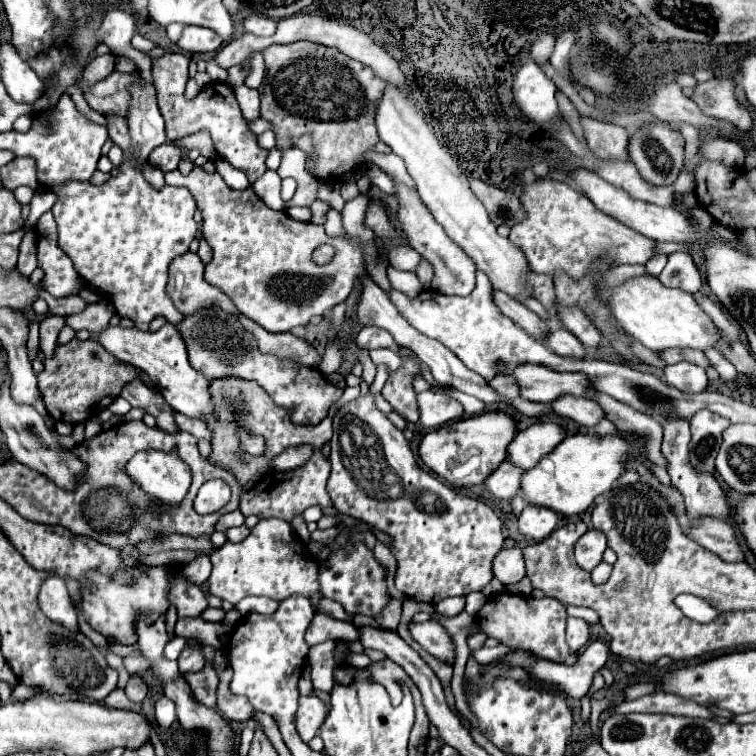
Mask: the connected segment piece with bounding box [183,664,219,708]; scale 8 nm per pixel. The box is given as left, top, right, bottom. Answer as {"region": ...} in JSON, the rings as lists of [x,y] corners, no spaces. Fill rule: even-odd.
{"region":[[[207,664],[201,672],[197,674],[183,674],[185,680],[189,682],[195,698],[205,704],[205,706],[211,706],[215,708],[215,690],[217,690],[217,674],[213,672],[213,666]]]}

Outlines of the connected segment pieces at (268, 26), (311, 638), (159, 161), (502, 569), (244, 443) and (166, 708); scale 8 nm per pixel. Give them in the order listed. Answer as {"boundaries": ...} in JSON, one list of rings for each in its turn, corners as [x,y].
{"boundaries":[[[[251,14],[243,20],[245,32],[251,32],[255,36],[271,36],[275,32],[275,26],[277,26],[275,20],[265,18],[265,16],[257,16],[257,14]]],[[[315,614],[315,618],[311,620],[311,624],[305,632],[305,642],[309,646],[327,642],[327,640],[341,640],[341,638],[355,642],[359,638],[359,634],[351,622],[341,622],[331,616],[325,616],[325,614]]],[[[165,142],[161,146],[157,146],[151,154],[149,154],[149,162],[155,166],[155,168],[161,168],[161,172],[169,172],[169,170],[177,170],[177,164],[181,160],[181,150],[171,144],[171,142]]],[[[501,548],[493,558],[493,574],[505,586],[519,582],[525,576],[525,560],[521,548]]],[[[245,428],[241,430],[241,448],[247,448],[249,454],[261,454],[263,452],[263,440],[251,436],[249,432],[245,432]]],[[[161,696],[157,702],[155,702],[155,721],[159,724],[159,732],[167,730],[175,720],[177,720],[177,714],[175,714],[175,704]]]]}

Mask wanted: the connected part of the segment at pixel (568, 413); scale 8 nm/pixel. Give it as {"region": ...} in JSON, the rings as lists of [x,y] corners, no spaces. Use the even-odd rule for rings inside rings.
{"region":[[[563,394],[561,398],[551,402],[553,412],[557,412],[559,416],[571,418],[583,426],[593,426],[603,418],[601,408],[597,408],[597,404],[593,404],[587,398],[579,398],[579,396],[571,396],[571,394]]]}

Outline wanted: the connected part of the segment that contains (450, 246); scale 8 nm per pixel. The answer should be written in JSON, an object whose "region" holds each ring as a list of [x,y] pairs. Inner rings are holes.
{"region":[[[393,180],[395,184],[395,198],[399,202],[399,224],[401,224],[401,232],[403,236],[409,240],[409,246],[415,248],[425,260],[431,262],[435,276],[431,282],[431,288],[441,292],[441,294],[453,294],[453,296],[467,296],[473,292],[475,288],[475,264],[473,260],[469,260],[469,256],[465,256],[465,252],[461,252],[461,248],[457,248],[457,244],[445,234],[445,230],[441,228],[441,224],[435,222],[435,218],[431,216],[429,208],[421,202],[419,194],[405,186],[403,182]]]}

